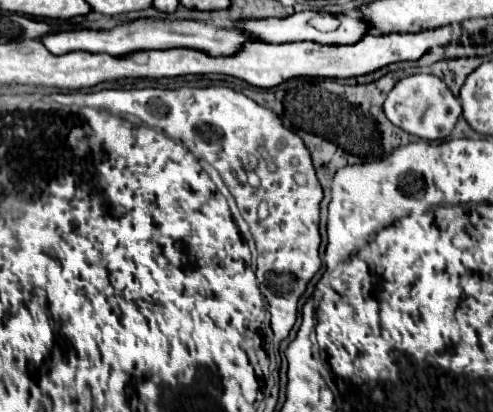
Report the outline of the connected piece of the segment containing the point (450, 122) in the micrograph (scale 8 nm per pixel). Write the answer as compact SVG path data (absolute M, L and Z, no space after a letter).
M414 74L398 80L396 86L388 92L388 98L384 102L384 114L394 126L402 128L404 132L434 142L434 140L444 140L452 134L462 114L462 106L442 78L432 74Z

